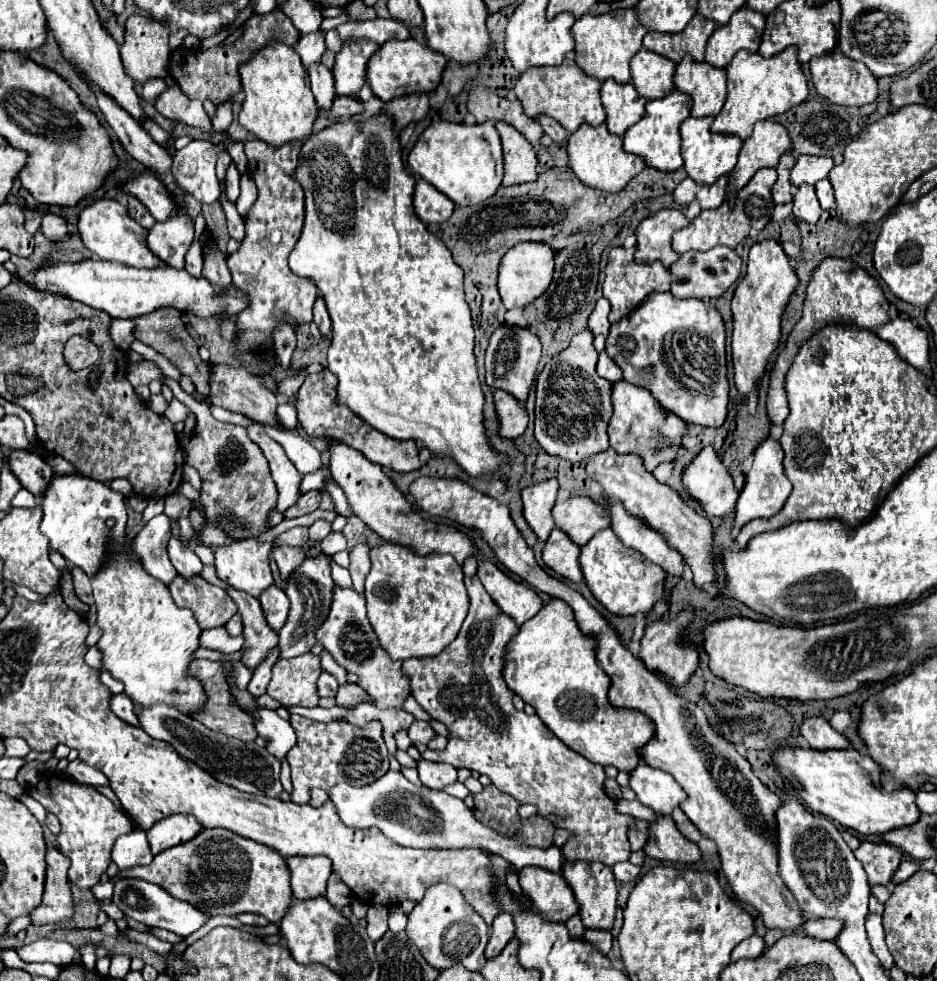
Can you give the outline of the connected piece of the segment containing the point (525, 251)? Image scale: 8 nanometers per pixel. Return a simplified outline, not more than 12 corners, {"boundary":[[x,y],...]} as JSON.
{"boundary":[[517,244],[499,264],[503,306],[527,306],[553,278],[547,244]]}

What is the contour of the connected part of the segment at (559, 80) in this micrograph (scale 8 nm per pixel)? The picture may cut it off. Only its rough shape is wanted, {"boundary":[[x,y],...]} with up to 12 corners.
{"boundary":[[569,52],[515,86],[527,116],[569,132],[605,122],[601,82]]}

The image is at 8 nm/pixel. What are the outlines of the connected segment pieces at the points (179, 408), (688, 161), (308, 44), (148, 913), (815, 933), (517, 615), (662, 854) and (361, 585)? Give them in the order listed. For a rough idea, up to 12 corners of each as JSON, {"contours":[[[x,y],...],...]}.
{"contours":[[[176,398],[164,415],[173,424],[183,422],[191,410]],[[687,118],[681,156],[689,178],[715,184],[737,164],[741,138]],[[325,32],[301,36],[293,48],[303,66],[321,60]],[[119,880],[125,916],[183,938],[209,918],[145,880]],[[807,920],[803,934],[835,940],[843,920]],[[489,560],[477,576],[519,626],[543,606],[535,590],[511,580]],[[671,816],[649,822],[643,852],[669,862],[697,862],[697,844]],[[355,546],[351,552],[353,590],[363,596],[369,574],[369,548]]]}

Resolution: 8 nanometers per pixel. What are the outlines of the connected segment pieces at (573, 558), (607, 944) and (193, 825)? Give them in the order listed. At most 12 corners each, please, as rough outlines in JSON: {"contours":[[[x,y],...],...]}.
{"contours":[[[553,528],[543,562],[571,582],[583,582],[581,548]],[[585,930],[585,940],[601,954],[611,950],[611,932]],[[167,816],[147,830],[151,852],[193,840],[195,816]]]}

